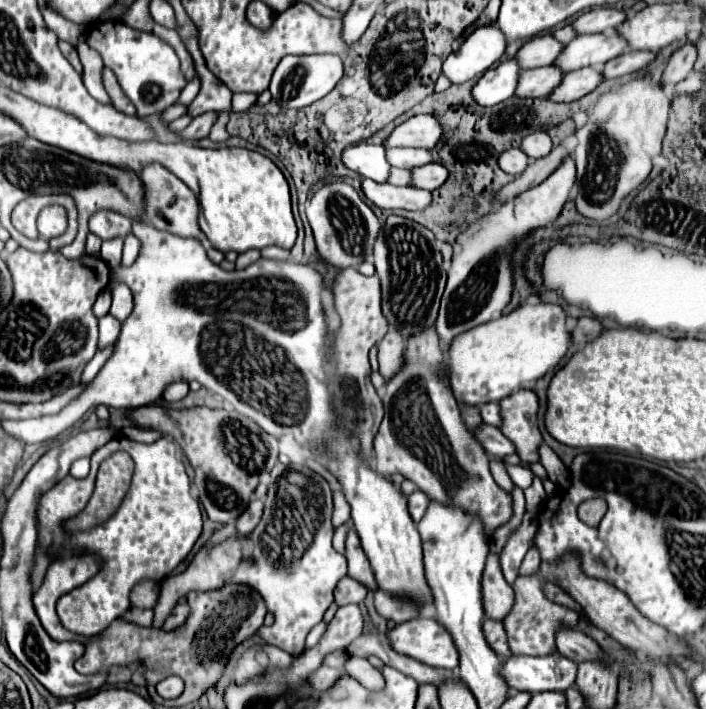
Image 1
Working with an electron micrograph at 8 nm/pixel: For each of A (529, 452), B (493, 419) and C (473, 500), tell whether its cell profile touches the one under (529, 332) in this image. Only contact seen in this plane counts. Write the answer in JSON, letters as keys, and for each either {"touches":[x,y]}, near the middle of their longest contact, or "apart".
{"A":{"touches":[513,392]},"B":{"touches":[489,402]},"C":{"touches":[449,378]}}

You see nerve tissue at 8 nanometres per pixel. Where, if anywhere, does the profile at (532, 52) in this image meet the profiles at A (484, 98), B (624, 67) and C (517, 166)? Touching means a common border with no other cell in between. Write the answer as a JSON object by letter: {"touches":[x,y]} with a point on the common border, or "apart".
{"A":{"touches":[519,63]},"B":"apart","C":"apart"}

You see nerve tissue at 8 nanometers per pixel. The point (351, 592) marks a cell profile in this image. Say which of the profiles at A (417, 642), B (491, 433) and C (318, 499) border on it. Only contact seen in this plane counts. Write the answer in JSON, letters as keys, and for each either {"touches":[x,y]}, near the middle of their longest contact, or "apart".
{"A":"apart","B":"apart","C":{"touches":[335,586]}}

